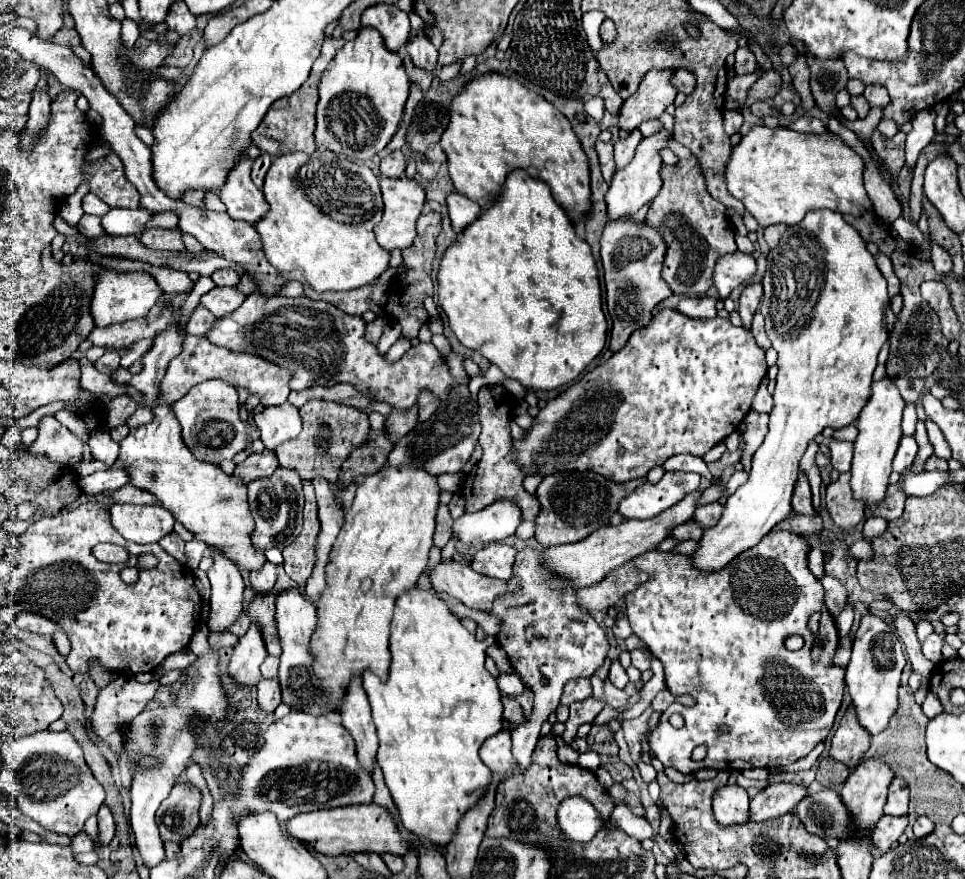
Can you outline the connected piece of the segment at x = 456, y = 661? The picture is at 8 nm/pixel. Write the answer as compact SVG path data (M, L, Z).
M411 587L407 601L395 601L391 623L390 646L393 661L387 681L381 681L371 671L363 673L363 687L371 703L373 721L379 735L377 763L383 769L385 783L399 809L401 823L419 839L435 845L447 845L457 829L459 817L473 807L485 785L491 781L491 771L479 759L483 741L501 729L503 705L493 675L485 669L487 641L479 643L451 613L435 589Z

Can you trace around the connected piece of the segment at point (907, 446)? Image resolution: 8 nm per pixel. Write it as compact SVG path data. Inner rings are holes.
M903 437L901 443L899 443L899 449L897 449L897 455L893 459L893 469L901 473L905 467L909 467L913 463L915 455L917 455L915 439L913 437Z

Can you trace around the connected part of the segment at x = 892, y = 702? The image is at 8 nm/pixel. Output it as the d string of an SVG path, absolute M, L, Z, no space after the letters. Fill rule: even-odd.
M865 615L859 623L859 629L853 639L853 653L851 661L847 665L845 685L851 693L853 705L857 709L859 723L869 733L879 733L887 727L889 717L897 711L897 689L899 689L899 677L905 667L903 647L897 635L883 635L889 633L889 625L875 615Z

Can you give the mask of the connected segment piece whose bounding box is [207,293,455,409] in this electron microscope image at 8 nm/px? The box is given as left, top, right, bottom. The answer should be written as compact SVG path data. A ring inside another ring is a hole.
M251 293L247 299L235 309L235 313L229 313L227 317L217 319L213 329L209 331L207 339L219 347L227 347L231 351L245 351L255 353L259 357L267 357L269 361L287 367L293 371L293 379L289 383L291 389L301 391L307 387L333 387L337 383L353 383L361 393L371 393L377 401L391 403L397 409L407 409L417 403L417 395L421 389L431 389L437 397L445 399L451 385L447 363L439 357L439 351L433 347L433 343L421 343L417 349L409 349L397 363L387 363L385 357L377 353L377 347L365 341L365 321L355 315L347 315L329 301L313 301L307 297L263 297L261 293Z

